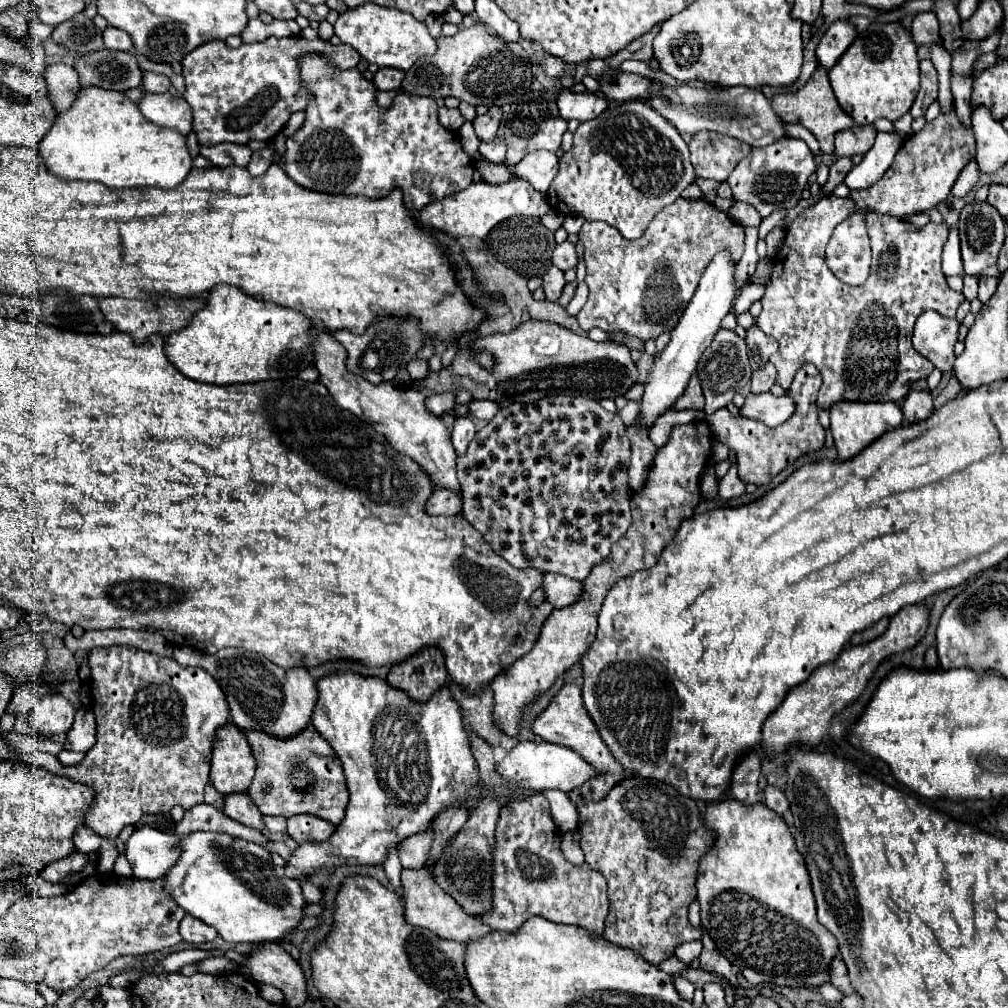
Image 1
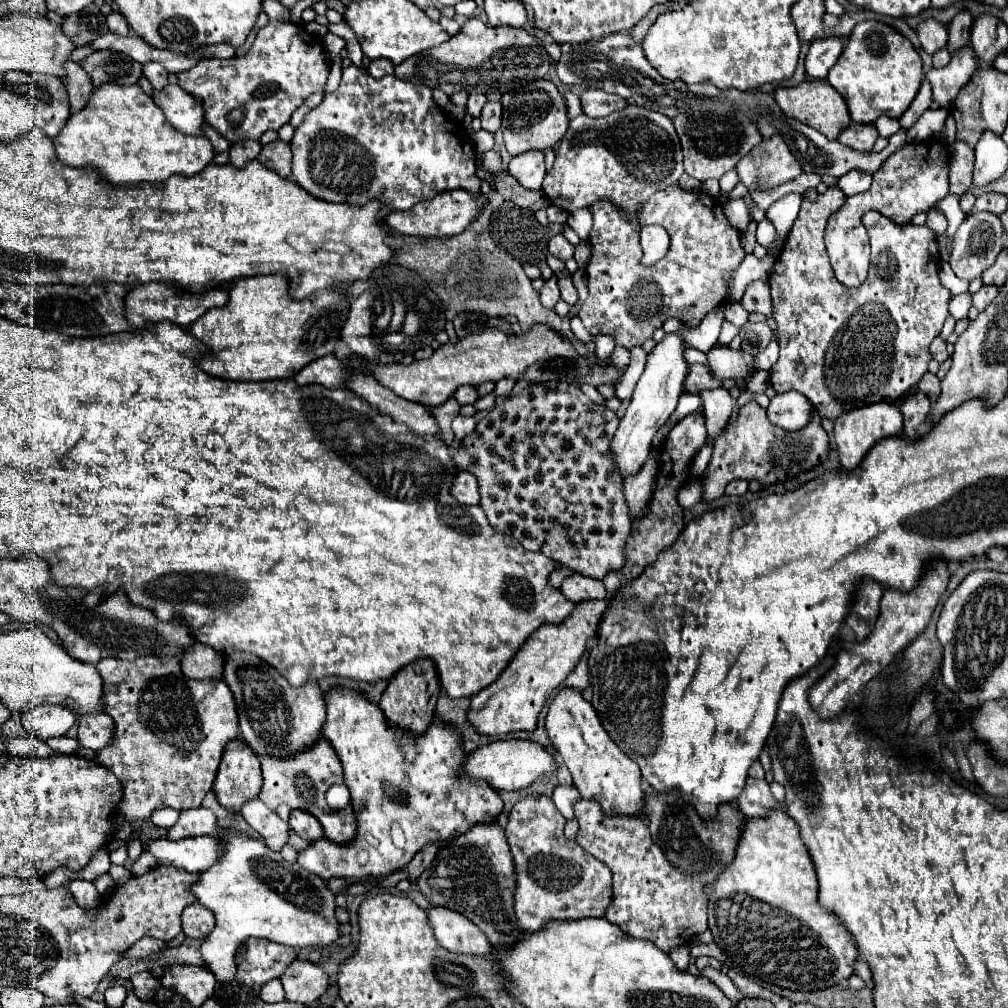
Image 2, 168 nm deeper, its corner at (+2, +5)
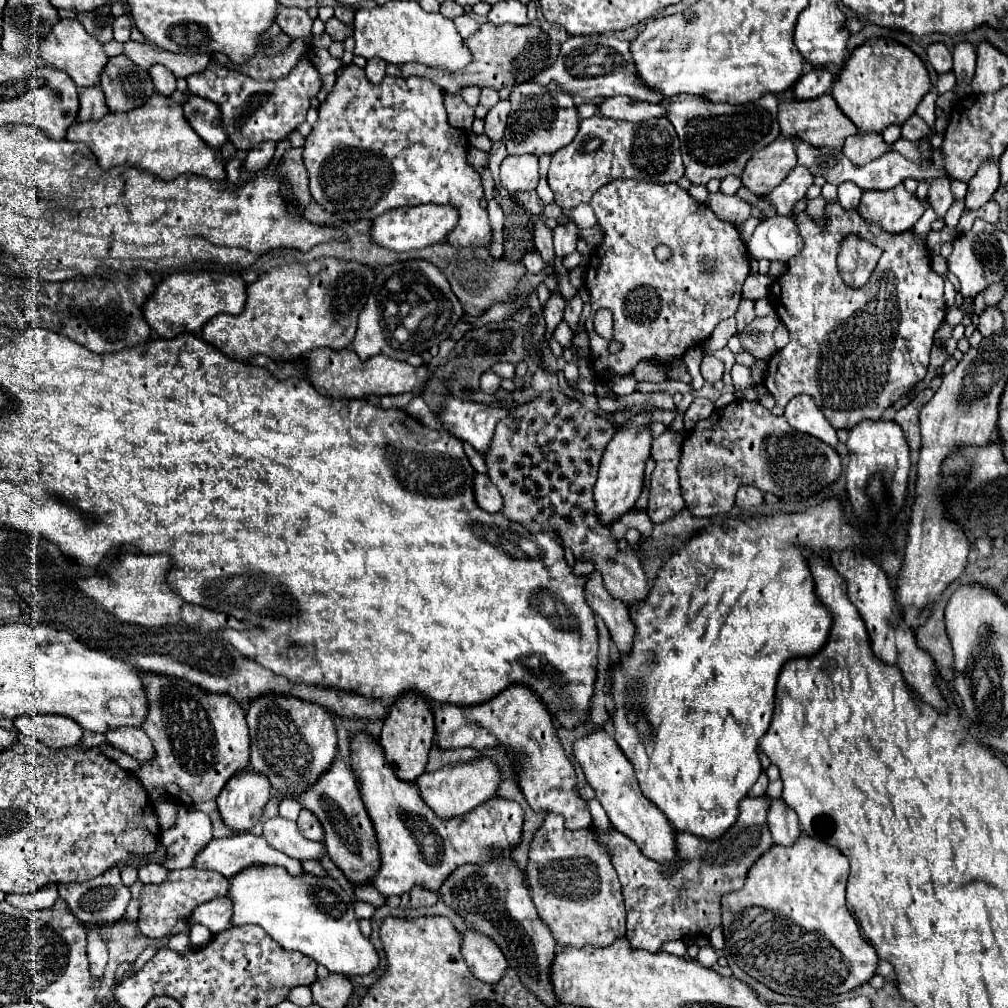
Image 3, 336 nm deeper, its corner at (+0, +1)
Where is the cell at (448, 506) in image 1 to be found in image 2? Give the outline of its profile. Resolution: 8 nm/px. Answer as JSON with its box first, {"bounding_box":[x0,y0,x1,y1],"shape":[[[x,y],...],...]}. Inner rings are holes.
{"bounding_box":[450,471,480,505],"shape":[[[458,471],[458,477],[454,479],[454,485],[452,485],[450,493],[462,505],[478,505],[480,503],[480,497],[478,497],[478,481],[476,481],[476,477],[472,473]]]}

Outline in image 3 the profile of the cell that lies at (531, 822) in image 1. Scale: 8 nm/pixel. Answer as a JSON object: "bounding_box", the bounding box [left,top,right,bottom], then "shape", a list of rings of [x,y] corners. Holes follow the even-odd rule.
{"bounding_box":[526,813,626,945],"shape":[[[548,813],[532,837],[526,877],[538,917],[548,925],[558,945],[610,945],[626,933],[626,911],[618,875],[606,849],[594,841],[590,829],[570,833],[564,827],[562,815]]]}

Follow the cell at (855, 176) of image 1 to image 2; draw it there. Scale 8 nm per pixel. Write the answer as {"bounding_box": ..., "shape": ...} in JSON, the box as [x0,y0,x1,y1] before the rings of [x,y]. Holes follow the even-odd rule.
{"bounding_box":[838,173,872,197],"shape":[[[846,173],[844,177],[838,179],[838,187],[846,193],[846,197],[864,193],[870,183],[872,183],[872,177],[864,177],[864,173]]]}

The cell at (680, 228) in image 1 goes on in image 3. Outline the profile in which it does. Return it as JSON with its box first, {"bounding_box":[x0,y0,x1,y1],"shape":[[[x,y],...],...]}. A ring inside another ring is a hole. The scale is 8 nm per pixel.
{"bounding_box":[586,179,750,381],"shape":[[[628,179],[610,181],[610,183],[604,185],[602,189],[598,189],[598,193],[594,193],[590,205],[592,205],[594,213],[596,213],[598,225],[600,225],[602,231],[604,231],[604,241],[602,241],[602,245],[592,253],[590,263],[588,263],[588,267],[586,267],[586,285],[588,285],[590,295],[592,295],[592,299],[590,299],[592,313],[590,313],[588,319],[586,319],[586,333],[588,333],[588,337],[590,337],[592,367],[594,367],[596,375],[600,377],[600,381],[604,381],[604,377],[608,377],[608,375],[630,375],[630,371],[634,369],[634,365],[636,365],[638,361],[644,361],[644,359],[664,363],[664,361],[668,361],[668,357],[682,357],[690,347],[698,345],[698,341],[708,339],[708,337],[712,335],[714,327],[716,327],[720,321],[724,321],[724,319],[728,319],[728,317],[732,317],[732,315],[736,313],[736,307],[738,307],[738,303],[740,303],[740,299],[742,299],[742,295],[740,295],[740,293],[742,293],[742,283],[744,283],[744,279],[746,279],[748,273],[750,273],[750,255],[748,255],[748,249],[746,249],[744,241],[740,239],[740,233],[738,233],[738,229],[734,227],[734,223],[728,223],[728,221],[718,219],[718,217],[714,215],[714,211],[712,211],[708,205],[694,201],[694,199],[690,197],[690,193],[684,191],[684,189],[680,189],[676,183],[656,185],[656,183],[634,181],[634,179],[632,179],[632,181],[628,181]],[[658,245],[666,245],[666,247],[670,249],[672,255],[670,255],[668,261],[658,261],[658,259],[656,259],[656,253],[654,253],[654,251],[656,251]],[[706,263],[712,263],[712,265],[714,265],[714,269],[712,269],[710,273],[706,271]],[[598,309],[610,309],[612,315],[614,315],[614,335],[612,335],[612,337],[614,337],[614,341],[618,341],[618,343],[622,345],[622,349],[620,349],[618,353],[614,353],[614,355],[608,353],[608,341],[602,339],[602,337],[594,331],[594,325],[592,325],[592,323],[594,323],[594,313],[596,313]]]}

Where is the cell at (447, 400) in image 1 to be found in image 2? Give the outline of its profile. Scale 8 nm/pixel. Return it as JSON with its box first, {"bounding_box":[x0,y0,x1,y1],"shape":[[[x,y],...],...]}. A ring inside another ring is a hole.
{"bounding_box":[454,385,480,405],"shape":[[[466,385],[466,387],[456,389],[454,397],[458,399],[460,405],[472,405],[474,401],[480,399],[480,395],[478,395],[478,387],[472,387],[472,385]]]}

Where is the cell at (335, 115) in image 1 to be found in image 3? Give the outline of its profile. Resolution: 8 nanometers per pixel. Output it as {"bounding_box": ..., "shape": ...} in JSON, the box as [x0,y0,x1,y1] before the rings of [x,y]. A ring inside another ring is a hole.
{"bounding_box":[304,63,492,247],"shape":[[[350,63],[348,67],[344,67],[344,71],[338,75],[336,85],[332,89],[332,93],[326,97],[324,103],[320,103],[318,107],[318,123],[312,127],[312,133],[306,137],[304,143],[304,165],[308,169],[310,175],[310,193],[314,197],[314,201],[318,205],[322,205],[328,213],[342,217],[344,221],[360,221],[360,219],[376,219],[378,215],[396,209],[396,207],[414,207],[420,203],[452,203],[454,207],[458,207],[460,211],[460,219],[464,219],[468,223],[468,227],[456,227],[447,238],[448,243],[458,245],[458,247],[470,247],[470,245],[490,245],[492,243],[492,229],[490,229],[490,221],[488,221],[488,213],[486,209],[480,207],[480,201],[484,199],[484,191],[482,191],[482,183],[480,183],[480,175],[468,165],[466,161],[466,153],[468,153],[468,137],[462,129],[456,129],[450,125],[450,137],[448,137],[448,115],[444,109],[444,93],[438,85],[434,85],[428,79],[422,77],[390,77],[386,75],[386,83],[382,85],[374,85],[366,79],[364,69],[356,67],[354,63]]]}

